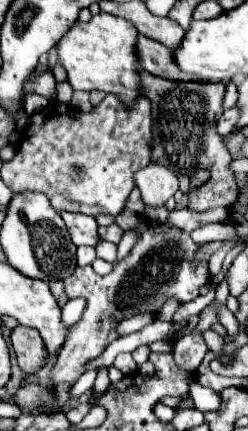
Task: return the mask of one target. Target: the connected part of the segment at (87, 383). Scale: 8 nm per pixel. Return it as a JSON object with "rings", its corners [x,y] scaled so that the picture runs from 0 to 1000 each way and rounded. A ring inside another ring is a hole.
{"rings":[[[367,856],[367,861],[335,865],[335,870],[319,875],[319,884],[310,884],[310,889],[286,898],[286,912],[294,912],[294,903],[302,903],[302,898],[327,898],[327,907],[335,907],[335,912],[367,907],[367,903],[375,903],[375,893],[383,893],[383,875],[391,875],[391,861],[399,861],[399,856]]]}

